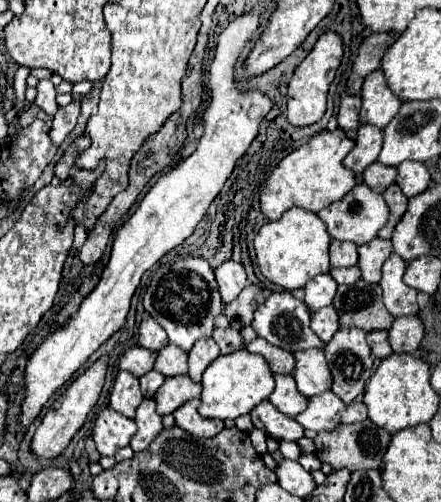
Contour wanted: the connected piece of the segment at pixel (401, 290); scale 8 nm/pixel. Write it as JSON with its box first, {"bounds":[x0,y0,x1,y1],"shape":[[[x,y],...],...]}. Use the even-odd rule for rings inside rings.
{"bounds":[379,253,419,317],"shape":[[[395,253],[383,263],[383,277],[379,285],[383,289],[383,305],[393,317],[409,317],[419,313],[417,291],[401,279],[405,267],[407,263],[403,263],[401,257],[395,257]]]}

